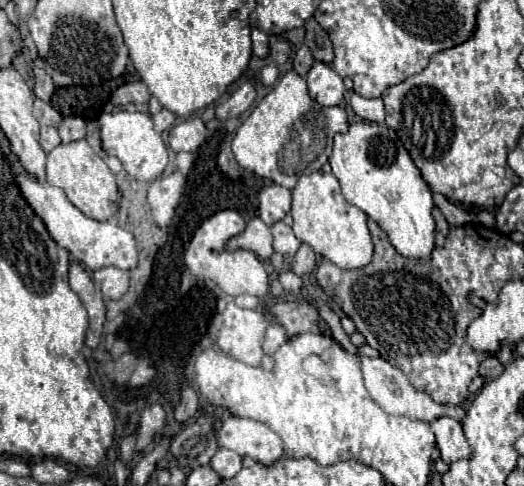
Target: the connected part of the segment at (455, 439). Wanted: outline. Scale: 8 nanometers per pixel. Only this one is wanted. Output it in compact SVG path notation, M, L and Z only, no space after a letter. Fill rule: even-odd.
M441 417L431 423L431 429L437 437L437 447L445 463L453 463L453 461L471 457L469 443L463 435L463 425L459 421L451 417Z

